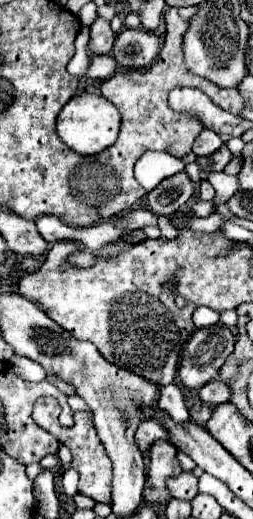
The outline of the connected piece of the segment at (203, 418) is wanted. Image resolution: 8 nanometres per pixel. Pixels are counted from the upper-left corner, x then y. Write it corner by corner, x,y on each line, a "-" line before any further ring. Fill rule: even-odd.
194,404
190,408
190,418
200,426
204,426
210,420
210,416
212,416
212,408
208,404

